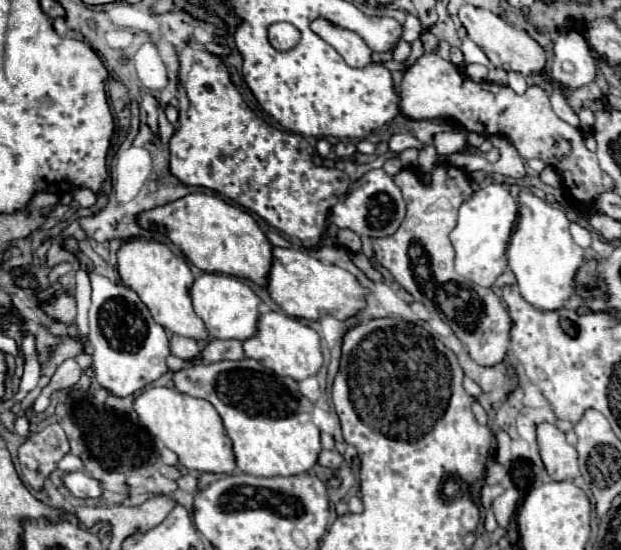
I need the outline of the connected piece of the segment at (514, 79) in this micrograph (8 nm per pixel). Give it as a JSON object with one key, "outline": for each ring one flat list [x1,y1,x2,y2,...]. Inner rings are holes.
{"outline":[[510,72,508,74,508,86,516,92,516,94,524,94,528,84,526,84,526,78,522,74,516,74,516,72]]}

